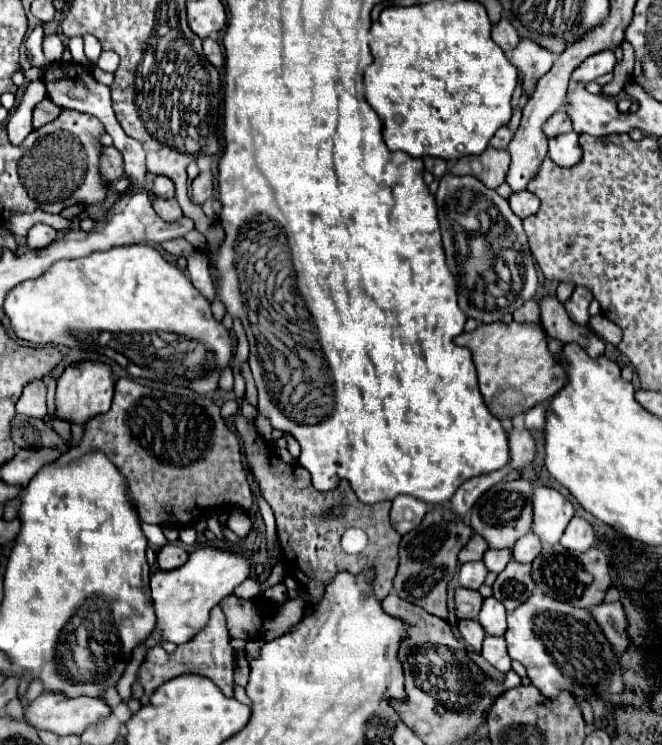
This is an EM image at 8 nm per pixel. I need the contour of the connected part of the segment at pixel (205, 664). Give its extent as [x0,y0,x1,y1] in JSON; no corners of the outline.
[137,606,235,696]

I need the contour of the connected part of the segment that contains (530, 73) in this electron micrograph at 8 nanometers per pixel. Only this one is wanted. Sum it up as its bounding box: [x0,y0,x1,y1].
[511,38,555,96]

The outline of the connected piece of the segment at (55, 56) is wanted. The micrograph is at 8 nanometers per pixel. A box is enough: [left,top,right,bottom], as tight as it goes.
[43,36,63,62]

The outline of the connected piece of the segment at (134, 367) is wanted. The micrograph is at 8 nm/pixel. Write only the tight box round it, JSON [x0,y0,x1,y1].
[3,244,235,396]

